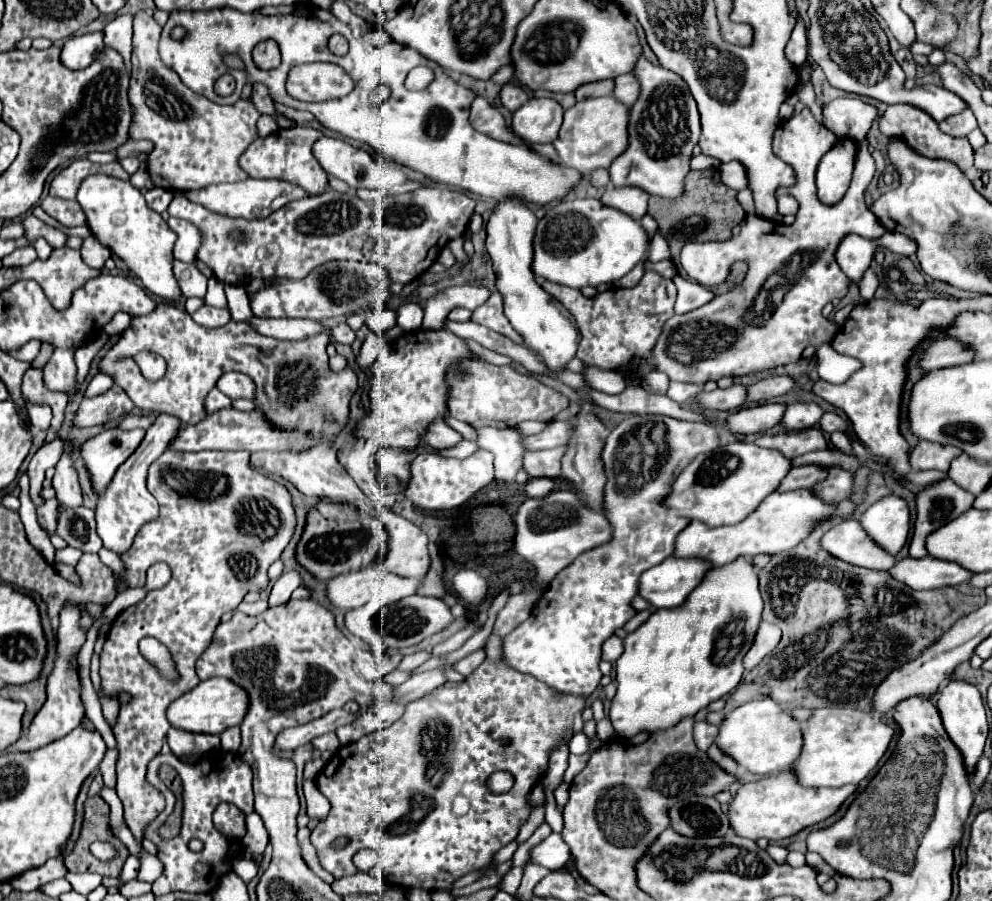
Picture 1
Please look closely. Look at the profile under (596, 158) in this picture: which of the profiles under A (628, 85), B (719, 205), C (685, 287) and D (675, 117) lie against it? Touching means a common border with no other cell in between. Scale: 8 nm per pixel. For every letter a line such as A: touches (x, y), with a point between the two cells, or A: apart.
A: touches (621, 100)
B: apart
C: apart
D: touches (628, 138)

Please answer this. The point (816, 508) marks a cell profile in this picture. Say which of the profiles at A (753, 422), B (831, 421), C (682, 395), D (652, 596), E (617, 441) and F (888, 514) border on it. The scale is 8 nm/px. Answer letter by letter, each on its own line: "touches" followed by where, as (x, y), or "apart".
A: apart
B: apart
C: apart
D: touches (695, 556)
E: touches (678, 535)
F: apart

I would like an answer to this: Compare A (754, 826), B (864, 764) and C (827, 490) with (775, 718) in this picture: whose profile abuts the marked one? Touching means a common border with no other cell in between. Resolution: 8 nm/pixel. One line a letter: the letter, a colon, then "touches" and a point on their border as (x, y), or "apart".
A: touches (773, 773)
B: touches (802, 745)
C: apart

